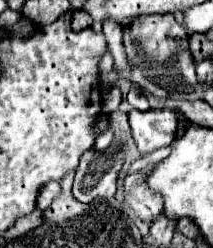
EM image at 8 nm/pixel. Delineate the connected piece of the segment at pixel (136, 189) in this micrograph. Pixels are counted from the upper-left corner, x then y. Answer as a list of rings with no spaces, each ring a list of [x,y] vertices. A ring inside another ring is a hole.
[[[151,166],[125,178],[125,202],[135,216],[151,222],[163,212],[163,196],[159,196],[159,192],[151,192],[147,184],[143,184],[143,180],[147,180],[147,172],[151,172]]]

